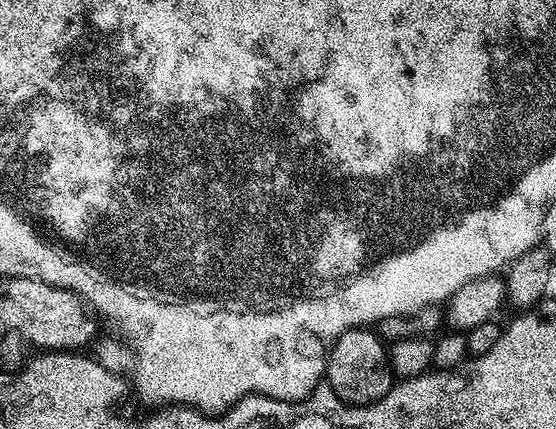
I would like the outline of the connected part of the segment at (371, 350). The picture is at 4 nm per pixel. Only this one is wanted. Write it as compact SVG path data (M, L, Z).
M368 326L351 328L346 334L342 334L328 354L326 383L336 391L336 397L345 404L372 404L381 400L392 389L394 383L385 341Z

